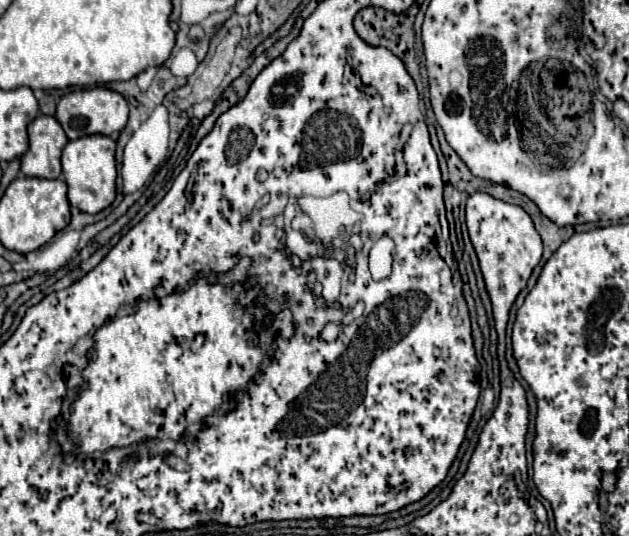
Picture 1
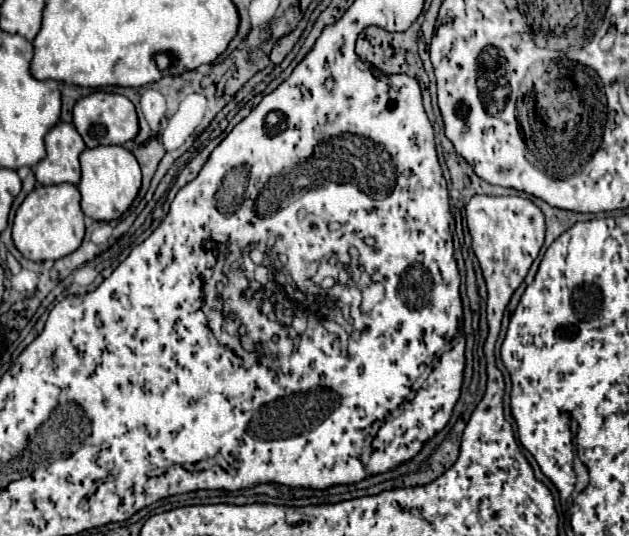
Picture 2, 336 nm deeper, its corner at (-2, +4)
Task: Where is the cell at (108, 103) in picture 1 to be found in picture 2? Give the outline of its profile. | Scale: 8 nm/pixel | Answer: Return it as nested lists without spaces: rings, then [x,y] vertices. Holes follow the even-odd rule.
[[[93,92],[79,100],[73,108],[73,124],[81,138],[85,140],[87,148],[97,148],[97,146],[107,146],[107,144],[125,144],[133,140],[139,134],[139,122],[137,122],[137,112],[135,106],[129,98],[121,94],[101,94]]]

